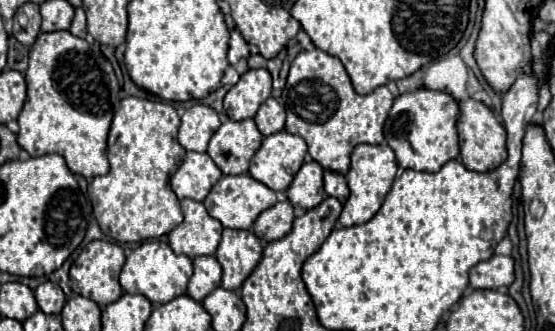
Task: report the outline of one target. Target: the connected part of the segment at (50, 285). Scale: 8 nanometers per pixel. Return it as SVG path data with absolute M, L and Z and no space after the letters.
M51 280L37 286L35 298L37 298L37 304L39 304L41 312L45 312L45 314L59 314L63 304L65 304L63 290Z

